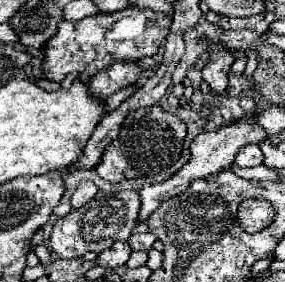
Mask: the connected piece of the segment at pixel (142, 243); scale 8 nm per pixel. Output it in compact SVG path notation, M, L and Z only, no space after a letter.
M146 232L146 234L132 234L128 238L128 244L132 246L132 250L142 250L142 252L148 252L154 242L156 242L156 236L150 234L150 232Z

